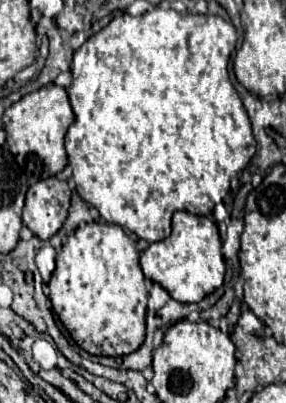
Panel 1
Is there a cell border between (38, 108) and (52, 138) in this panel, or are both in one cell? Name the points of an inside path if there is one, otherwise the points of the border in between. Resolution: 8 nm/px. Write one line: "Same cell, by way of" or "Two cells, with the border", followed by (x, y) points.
Same cell, by way of (52, 134)

